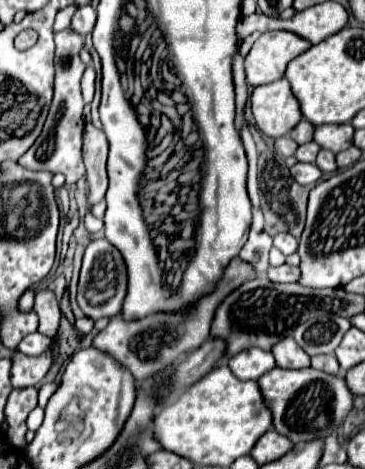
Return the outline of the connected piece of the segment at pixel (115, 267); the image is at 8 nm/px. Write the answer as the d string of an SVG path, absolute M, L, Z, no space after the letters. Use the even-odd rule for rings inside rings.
M105 237L93 239L83 255L83 267L81 267L79 289L77 289L79 307L91 319L113 317L115 313L121 311L125 293L127 293L127 269L121 253Z

